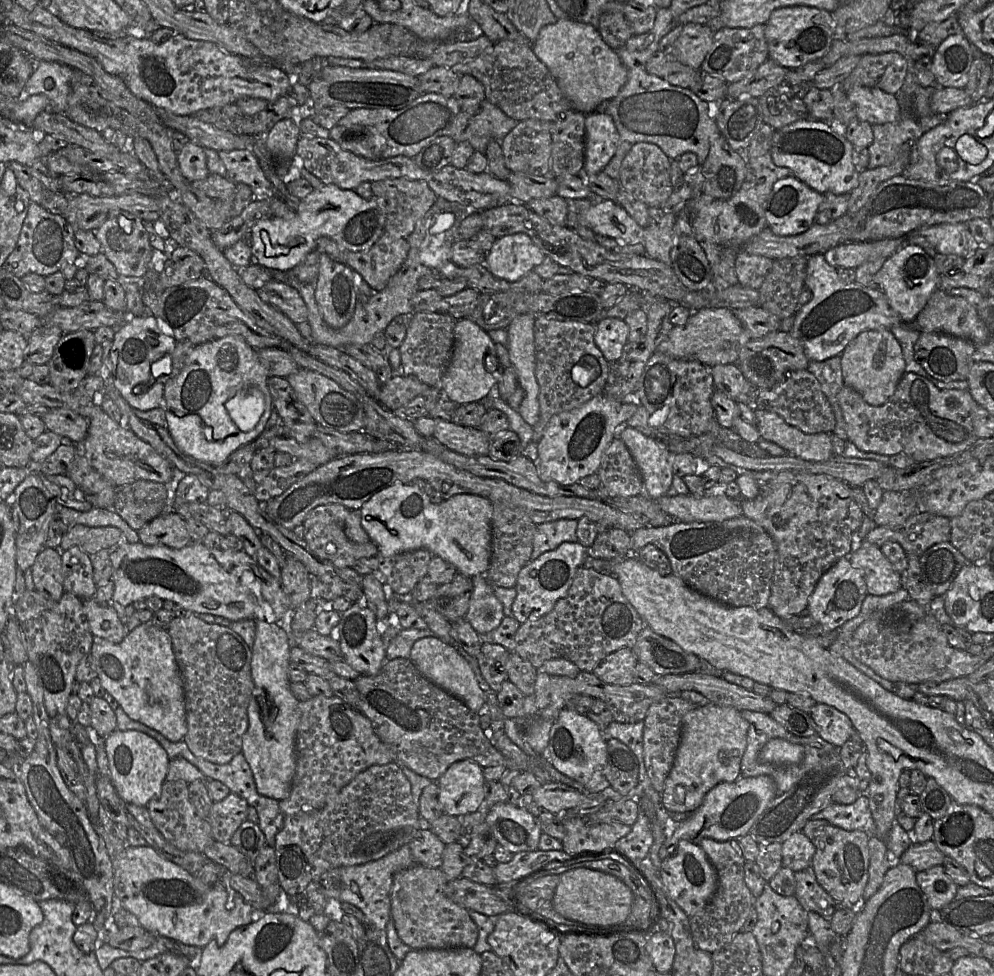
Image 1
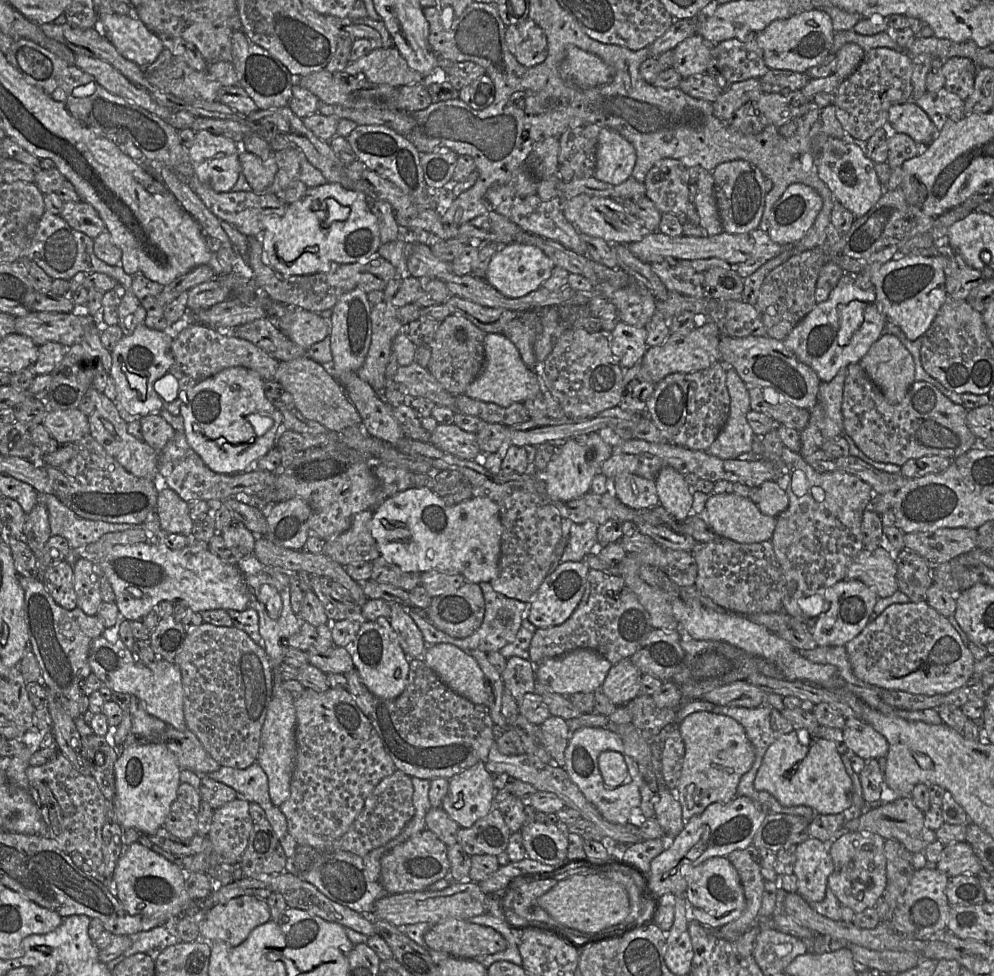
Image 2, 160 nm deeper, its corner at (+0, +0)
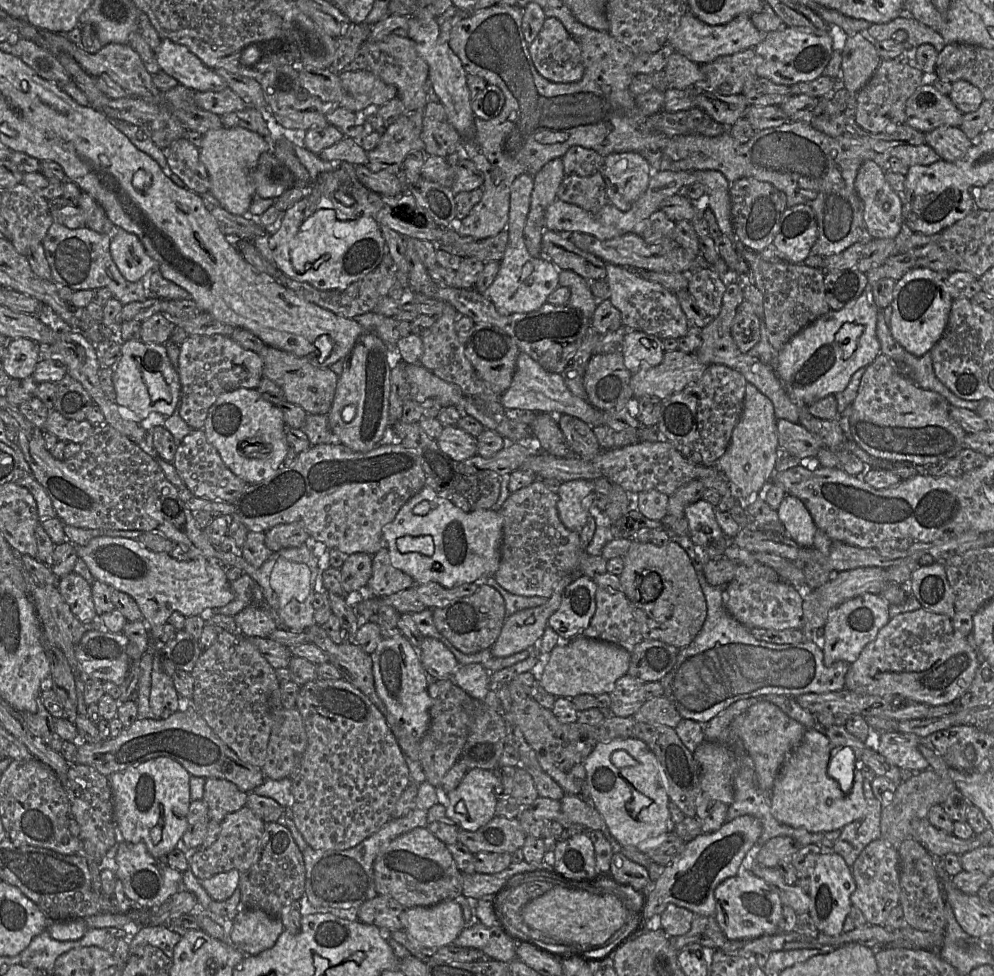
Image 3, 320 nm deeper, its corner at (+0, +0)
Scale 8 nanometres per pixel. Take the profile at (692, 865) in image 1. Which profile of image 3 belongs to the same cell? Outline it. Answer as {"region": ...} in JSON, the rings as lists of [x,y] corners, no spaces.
{"region":[[[741,870],[736,876],[721,882],[714,895],[716,907],[713,918],[727,939],[753,939],[780,931],[783,904],[778,894],[749,870]]]}

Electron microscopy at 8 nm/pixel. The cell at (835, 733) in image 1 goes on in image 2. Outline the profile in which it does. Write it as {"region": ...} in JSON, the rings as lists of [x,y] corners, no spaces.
{"region":[[[856,717],[846,718],[842,734],[847,749],[865,760],[884,759],[888,753],[887,739]]]}

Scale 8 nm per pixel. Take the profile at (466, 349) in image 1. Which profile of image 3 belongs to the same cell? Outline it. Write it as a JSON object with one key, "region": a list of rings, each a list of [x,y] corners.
{"region":[[[524,352],[519,353],[510,387],[500,395],[504,410],[522,410],[535,413],[567,414],[592,428],[604,425],[603,412],[594,408],[587,400],[573,395],[564,384],[560,374],[546,371]]]}

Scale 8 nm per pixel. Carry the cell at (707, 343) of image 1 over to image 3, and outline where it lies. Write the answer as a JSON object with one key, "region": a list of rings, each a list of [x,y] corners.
{"region":[[[680,349],[665,351],[659,365],[632,375],[632,395],[634,398],[654,395],[666,399],[696,381],[707,366],[696,353],[685,353]]]}

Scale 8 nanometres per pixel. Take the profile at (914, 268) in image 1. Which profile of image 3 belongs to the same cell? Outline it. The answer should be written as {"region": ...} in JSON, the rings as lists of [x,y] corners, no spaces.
{"region":[[[916,267],[896,281],[888,325],[899,344],[915,356],[929,352],[947,326],[953,300],[946,282],[947,275],[929,268]]]}

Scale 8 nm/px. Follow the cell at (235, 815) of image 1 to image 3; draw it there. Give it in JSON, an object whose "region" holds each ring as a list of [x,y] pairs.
{"region":[[[247,806],[229,813],[221,821],[221,829],[217,840],[206,849],[198,849],[190,855],[189,869],[198,880],[209,879],[221,872],[237,870],[245,871],[259,859],[264,845],[266,823],[254,814]]]}

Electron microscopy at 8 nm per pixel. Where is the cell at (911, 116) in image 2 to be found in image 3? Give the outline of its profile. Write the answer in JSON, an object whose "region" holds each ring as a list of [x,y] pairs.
{"region":[[[939,126],[925,136],[926,144],[949,162],[961,160],[972,145],[972,140],[959,127]]]}

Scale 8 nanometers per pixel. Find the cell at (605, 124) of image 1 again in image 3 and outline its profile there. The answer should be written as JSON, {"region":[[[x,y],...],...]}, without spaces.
{"region":[[[624,152],[604,157],[602,173],[609,202],[628,211],[647,190],[653,170],[640,153]]]}

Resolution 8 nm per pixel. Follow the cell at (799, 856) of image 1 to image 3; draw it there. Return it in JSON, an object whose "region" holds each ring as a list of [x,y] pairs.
{"region":[[[823,849],[818,856],[810,881],[808,895],[810,898],[809,915],[812,917],[819,932],[829,936],[843,933],[843,924],[852,908],[851,895],[856,889],[851,867],[843,857],[832,849]]]}

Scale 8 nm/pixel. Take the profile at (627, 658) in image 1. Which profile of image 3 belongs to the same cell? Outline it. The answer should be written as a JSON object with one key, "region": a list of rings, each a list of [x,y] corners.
{"region":[[[628,674],[620,677],[610,694],[609,712],[619,717],[632,717],[647,700],[642,680]]]}

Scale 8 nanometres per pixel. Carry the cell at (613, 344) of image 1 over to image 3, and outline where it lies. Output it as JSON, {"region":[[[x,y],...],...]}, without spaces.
{"region":[[[625,329],[621,355],[625,367],[633,375],[642,369],[659,365],[665,349],[662,340],[639,330]]]}

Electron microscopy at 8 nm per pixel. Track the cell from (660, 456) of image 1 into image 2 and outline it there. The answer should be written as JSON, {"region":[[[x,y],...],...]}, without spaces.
{"region":[[[672,467],[661,469],[655,478],[659,504],[676,520],[683,521],[692,513],[693,487]]]}

